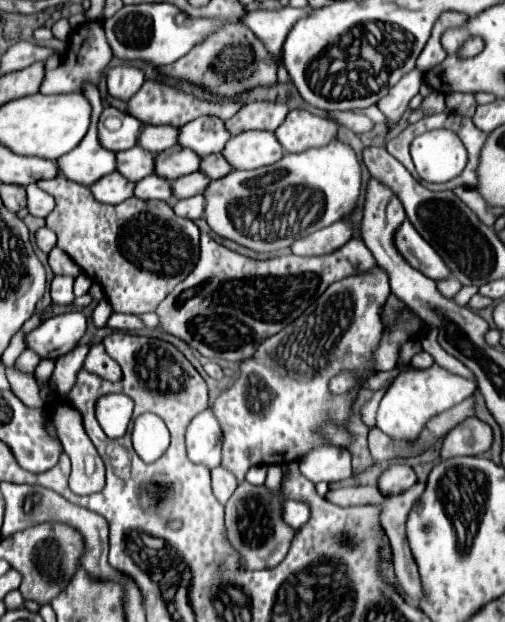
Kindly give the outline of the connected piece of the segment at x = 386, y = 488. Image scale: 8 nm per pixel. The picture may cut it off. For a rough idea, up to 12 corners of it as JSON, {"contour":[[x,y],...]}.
{"contour":[[393,464],[379,478],[383,494],[399,494],[417,482],[411,466]]}

